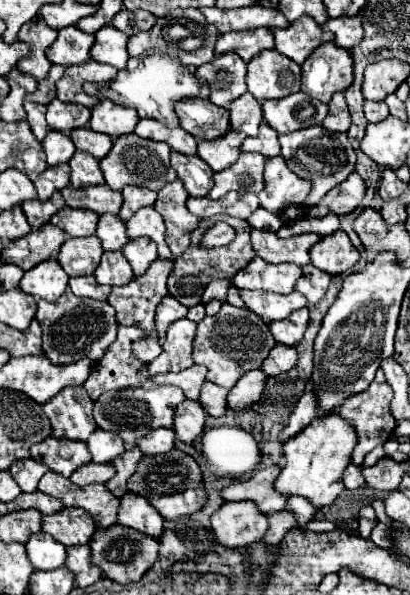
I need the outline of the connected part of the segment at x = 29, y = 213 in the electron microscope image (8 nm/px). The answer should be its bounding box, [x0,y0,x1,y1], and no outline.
[21,192,67,228]

